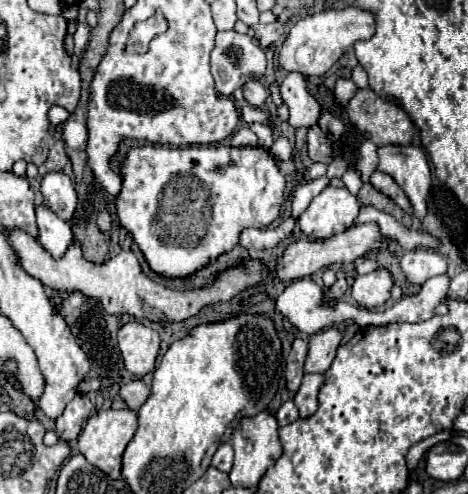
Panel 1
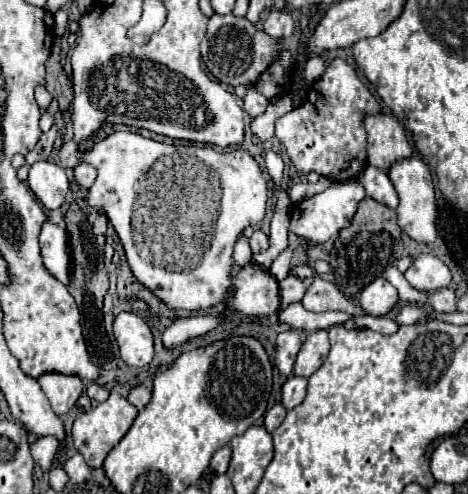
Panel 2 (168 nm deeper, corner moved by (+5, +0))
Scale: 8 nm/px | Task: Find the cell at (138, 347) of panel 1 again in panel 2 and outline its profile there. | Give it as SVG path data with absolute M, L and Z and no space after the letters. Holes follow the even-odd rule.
M121 312L115 318L113 332L121 358L129 366L147 366L153 358L153 336L149 326L135 312Z

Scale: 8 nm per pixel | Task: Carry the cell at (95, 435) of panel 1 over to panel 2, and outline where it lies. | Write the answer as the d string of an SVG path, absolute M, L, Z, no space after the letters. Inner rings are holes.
M111 392L109 398L101 404L97 404L95 408L83 412L75 424L73 424L73 444L75 448L79 450L79 454L85 458L85 462L91 466L91 468L101 468L103 466L103 460L105 456L111 452L111 448L127 434L127 430L131 428L133 420L137 416L137 408L127 400L123 398L121 394L117 392Z

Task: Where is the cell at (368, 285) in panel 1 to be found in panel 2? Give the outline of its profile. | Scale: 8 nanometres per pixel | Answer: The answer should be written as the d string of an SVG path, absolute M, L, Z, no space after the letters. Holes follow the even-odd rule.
M375 278L369 286L365 286L365 290L361 290L359 302L365 314L385 316L399 302L399 296L395 286L391 286L385 278Z

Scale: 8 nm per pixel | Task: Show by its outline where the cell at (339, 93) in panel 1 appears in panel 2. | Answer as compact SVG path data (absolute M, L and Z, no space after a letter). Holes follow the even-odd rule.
M335 58L319 80L313 82L307 100L275 122L275 138L285 146L293 166L303 172L317 172L333 182L353 180L367 166L367 140L363 120L379 114L381 106L369 88L359 80L353 66Z

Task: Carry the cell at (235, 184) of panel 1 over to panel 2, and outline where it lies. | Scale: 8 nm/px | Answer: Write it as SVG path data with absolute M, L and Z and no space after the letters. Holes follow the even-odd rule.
M127 130L113 132L95 142L93 148L79 148L75 140L67 140L59 148L59 166L73 168L73 164L87 162L97 170L97 182L85 192L83 200L105 212L125 248L125 256L133 276L149 288L163 304L173 310L207 310L219 302L229 304L231 310L243 316L271 316L279 312L277 280L261 266L245 268L245 276L231 276L233 246L243 230L259 224L265 216L267 180L259 164L243 148L217 149L210 145L175 146L171 142L157 142Z

